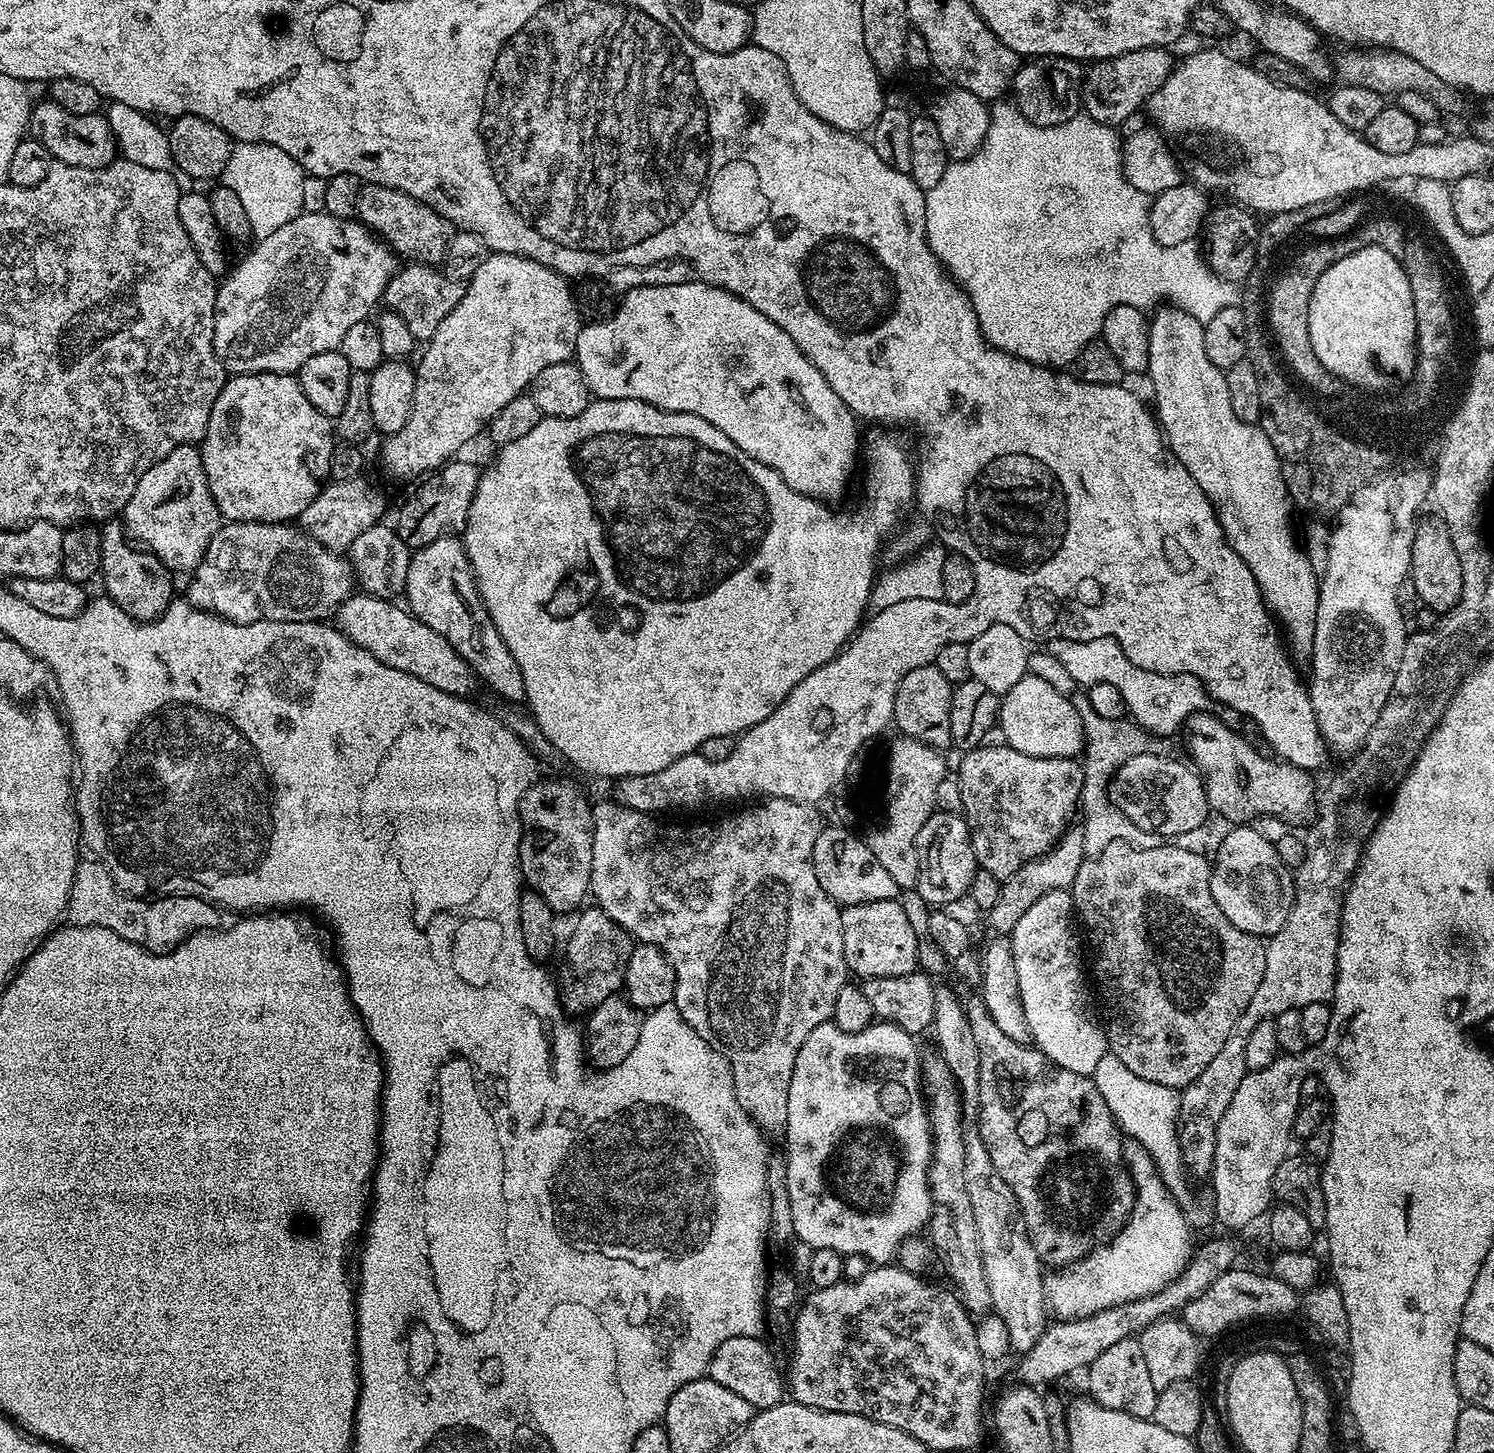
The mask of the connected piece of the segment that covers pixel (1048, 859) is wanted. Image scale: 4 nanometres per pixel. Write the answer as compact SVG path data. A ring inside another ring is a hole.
M1069 827L1052 849L1039 856L1037 860L1028 860L1026 866L1014 870L1014 874L1010 874L1007 880L1003 881L1001 888L1004 889L997 894L996 901L986 908L986 924L988 920L989 926L993 928L991 931L996 934L1010 934L1022 918L1022 914L1026 914L1026 910L1030 910L1030 906L1034 906L1034 902L1038 902L1042 894L1059 888L1071 889L1085 858L1083 827Z

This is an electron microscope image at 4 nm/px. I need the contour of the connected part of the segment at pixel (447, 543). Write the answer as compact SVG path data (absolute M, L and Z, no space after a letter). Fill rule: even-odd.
M459 535L443 536L430 542L430 546L411 553L402 596L408 599L407 611L430 626L430 630L447 638L483 683L485 680L504 700L524 700L522 670L518 670L514 654L510 654L506 642L498 634L498 626L494 626L482 602L464 541Z

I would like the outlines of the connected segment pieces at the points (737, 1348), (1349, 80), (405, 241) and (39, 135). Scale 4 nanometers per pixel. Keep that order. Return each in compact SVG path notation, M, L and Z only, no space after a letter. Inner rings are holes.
M739 1336L726 1338L708 1363L707 1379L718 1382L718 1386L726 1386L738 1398L746 1398L754 1410L773 1408L786 1400L786 1376L776 1365L772 1352L763 1344L760 1336Z
M1392 49L1348 50L1336 60L1336 72L1342 76L1341 81L1346 84L1362 86L1364 89L1374 90L1383 96L1396 96L1404 92L1420 92L1431 99L1439 107L1443 115L1460 116L1468 108L1467 95L1459 88L1446 83L1433 74L1426 66L1415 61L1408 55Z
M365 183L360 189L356 216L369 232L375 232L397 257L426 265L439 265L444 259L454 235L451 220L442 218L430 206L426 206L418 198L410 198L402 190L394 190L390 186Z
M51 99L37 103L28 119L27 131L31 139L40 140L46 150L50 150L53 161L82 166L83 168L105 168L117 159L118 149L115 135L103 115L70 114L70 110L62 110L62 106L52 103Z

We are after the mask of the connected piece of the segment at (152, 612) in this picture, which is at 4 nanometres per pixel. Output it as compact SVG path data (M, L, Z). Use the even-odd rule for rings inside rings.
M108 522L100 528L100 571L108 579L107 595L130 618L156 620L172 605L174 593L168 580L156 580L156 576L169 575L169 568L147 547L137 546L124 530L123 523Z

